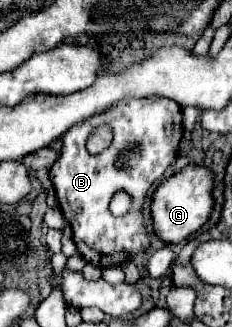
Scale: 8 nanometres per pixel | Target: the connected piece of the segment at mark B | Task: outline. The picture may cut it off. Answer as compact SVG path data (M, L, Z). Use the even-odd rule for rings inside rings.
M130 97L106 113L74 125L62 137L60 157L50 169L50 179L60 209L74 231L74 243L92 265L120 265L130 255L134 257L148 249L150 241L142 223L142 203L152 183L174 163L182 133L182 107L176 101L166 97ZM102 123L112 125L114 141L100 155L90 155L86 151L86 139ZM118 191L132 197L132 207L124 217L114 217L108 209L110 199Z

